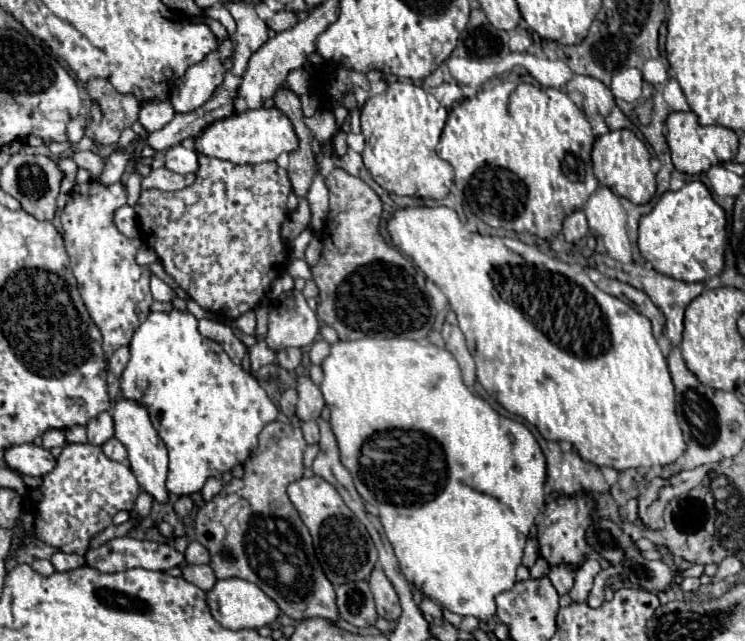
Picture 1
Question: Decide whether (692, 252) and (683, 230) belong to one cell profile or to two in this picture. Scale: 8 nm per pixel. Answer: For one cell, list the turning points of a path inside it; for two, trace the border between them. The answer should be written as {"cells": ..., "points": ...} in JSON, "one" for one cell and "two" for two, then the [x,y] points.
{"cells":"one","points":[[688,241]]}

